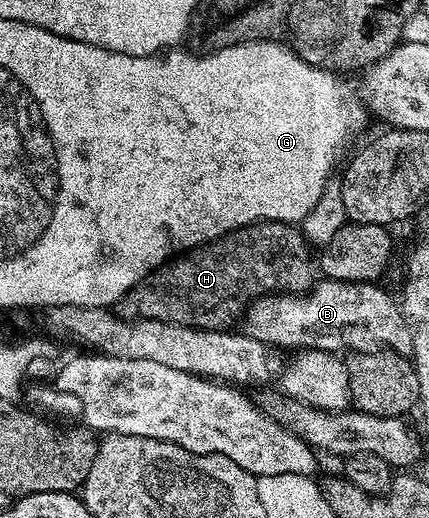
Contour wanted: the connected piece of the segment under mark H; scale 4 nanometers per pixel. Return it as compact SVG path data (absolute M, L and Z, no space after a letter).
M253 222L252 224L248 224L247 226L241 226L239 230L233 230L231 234L224 235L223 238L217 238L216 240L212 240L211 242L205 242L202 246L195 246L193 250L187 250L185 252L179 253L177 256L170 259L169 262L163 262L161 266L158 267L157 270L153 270L153 272L146 277L144 280L140 280L136 285L133 286L131 290L129 290L123 298L120 299L119 302L116 303L116 313L119 318L123 320L137 320L140 318L161 318L163 322L175 322L178 326L195 326L198 330L220 330L225 331L227 328L233 327L230 326L233 324L234 321L241 319L243 317L244 311L247 309L248 303L253 299L255 296L274 296L277 295L279 292L285 292L287 294L296 294L299 295L303 292L309 291L311 287L314 286L316 282L316 266L315 263L312 261L312 254L310 258L310 250L306 247L306 238L304 235L301 234L299 227L297 225L291 224L289 222Z

